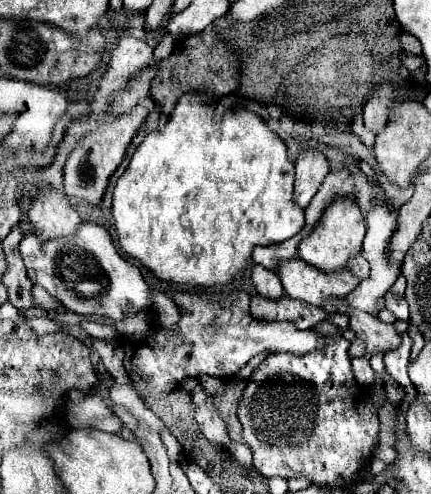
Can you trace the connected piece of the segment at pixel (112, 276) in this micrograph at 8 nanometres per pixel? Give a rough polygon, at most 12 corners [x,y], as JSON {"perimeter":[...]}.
{"perimeter":[[28,233],[32,285],[72,313],[124,319],[152,307],[110,233]]}

